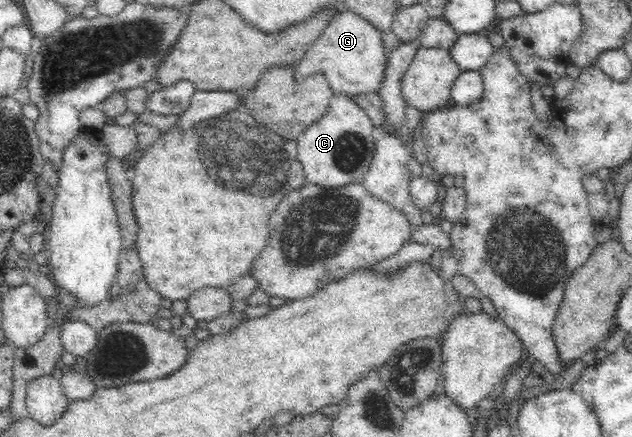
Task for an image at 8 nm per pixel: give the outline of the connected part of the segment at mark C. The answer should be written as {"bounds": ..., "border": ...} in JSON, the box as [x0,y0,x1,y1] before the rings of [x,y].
{"bounds":[295,94,376,188],"border":[[[333,94],[327,111],[295,138],[298,147],[296,159],[305,170],[306,183],[336,188],[362,181],[375,153],[376,130],[367,112],[352,97]]]}

